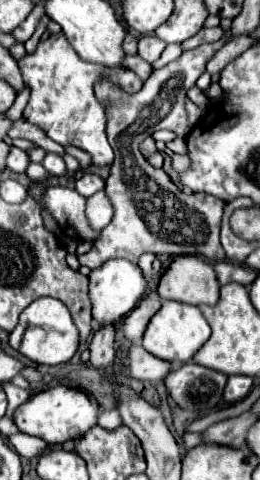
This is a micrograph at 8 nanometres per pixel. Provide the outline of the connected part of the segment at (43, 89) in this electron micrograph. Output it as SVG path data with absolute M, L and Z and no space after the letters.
M62 33L58 35L50 35L46 41L40 41L38 49L32 55L26 55L24 59L18 61L24 83L30 87L30 99L28 105L24 109L24 119L30 121L32 125L38 125L50 139L54 139L60 145L74 145L86 153L92 155L92 163L94 165L110 165L114 159L112 147L106 139L106 107L98 105L98 99L94 95L94 83L98 79L110 79L114 85L118 85L122 91L126 93L136 93L142 87L142 79L132 73L130 69L108 69L104 65L96 65L96 63L88 63L82 61L76 51L72 51L72 47L68 45L68 41L64 39Z

